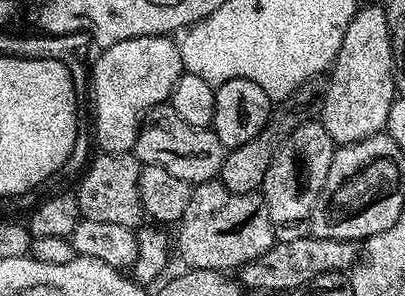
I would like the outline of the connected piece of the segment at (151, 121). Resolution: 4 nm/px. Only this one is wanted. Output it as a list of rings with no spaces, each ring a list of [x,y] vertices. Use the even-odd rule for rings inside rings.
[[[158,106],[145,113],[132,153],[142,165],[163,166],[163,170],[175,174],[175,178],[183,178],[188,184],[196,186],[218,179],[226,151],[212,127],[191,126],[175,114],[172,106]]]

